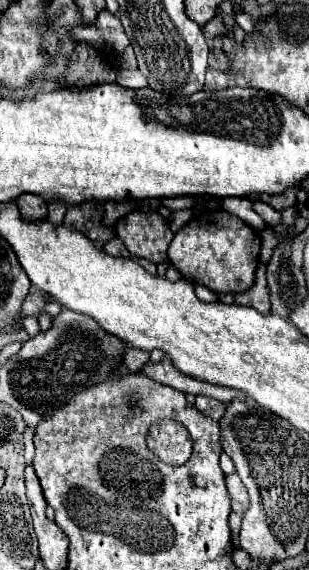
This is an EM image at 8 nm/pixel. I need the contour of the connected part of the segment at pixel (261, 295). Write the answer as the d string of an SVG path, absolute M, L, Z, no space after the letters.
M260 264L256 270L256 282L250 290L240 292L234 296L234 302L240 306L252 306L256 308L260 314L268 314L270 312L270 294L268 294L268 286L266 286L266 266Z

